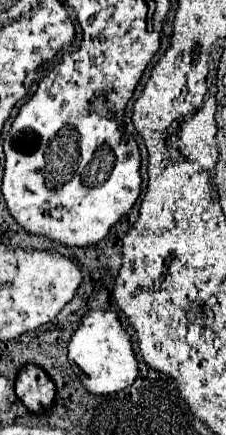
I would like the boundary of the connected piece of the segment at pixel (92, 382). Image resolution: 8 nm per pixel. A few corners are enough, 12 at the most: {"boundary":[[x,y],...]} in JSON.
{"boundary":[[95,309],[69,341],[69,363],[95,395],[137,377],[119,315]]}

